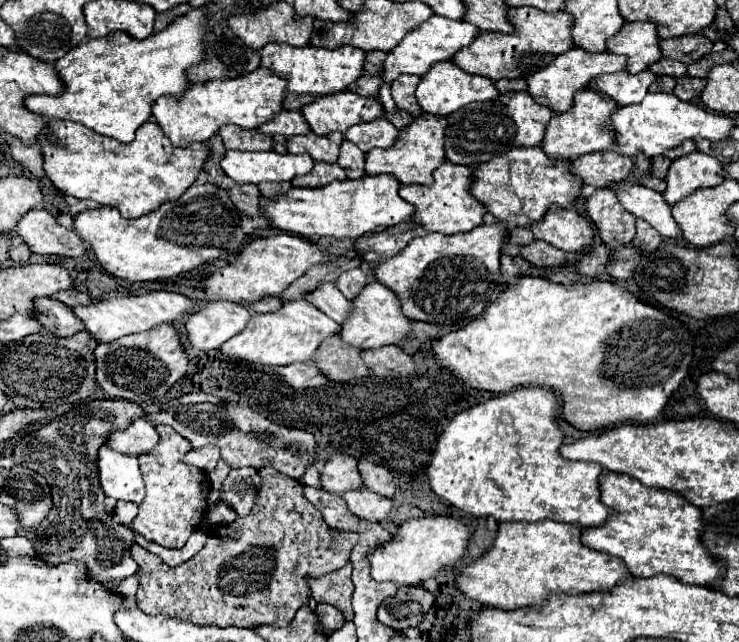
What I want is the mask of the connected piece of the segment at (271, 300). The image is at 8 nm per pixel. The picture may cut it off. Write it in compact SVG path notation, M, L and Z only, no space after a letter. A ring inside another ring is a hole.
M265 296L265 298L257 300L255 304L247 304L247 308L253 310L253 312L273 312L273 310L277 310L281 304L283 304L283 302L281 302L281 296Z

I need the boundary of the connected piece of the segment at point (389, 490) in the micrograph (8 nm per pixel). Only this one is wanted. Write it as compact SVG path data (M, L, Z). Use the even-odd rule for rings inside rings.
M359 458L357 468L359 468L359 474L367 488L371 488L373 492L379 492L381 496L393 498L395 484L393 484L393 476L387 468L383 468L381 464L375 464L371 460L363 460L363 458Z

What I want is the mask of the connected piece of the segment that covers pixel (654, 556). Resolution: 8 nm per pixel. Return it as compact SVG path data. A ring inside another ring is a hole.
M603 472L599 476L599 492L601 502L613 508L613 514L605 524L581 530L583 546L621 558L635 578L667 574L675 576L683 584L697 586L709 586L713 580L721 578L723 566L705 552L705 546L699 540L701 510L683 500L683 496L645 488L639 480L613 472Z

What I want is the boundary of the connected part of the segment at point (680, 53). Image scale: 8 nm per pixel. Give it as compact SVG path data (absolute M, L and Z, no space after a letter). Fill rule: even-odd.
M689 34L689 36L661 40L659 50L665 58L673 58L683 64L691 64L691 62L701 60L705 54L709 54L711 48L713 48L713 42L709 38L705 38L703 34Z

